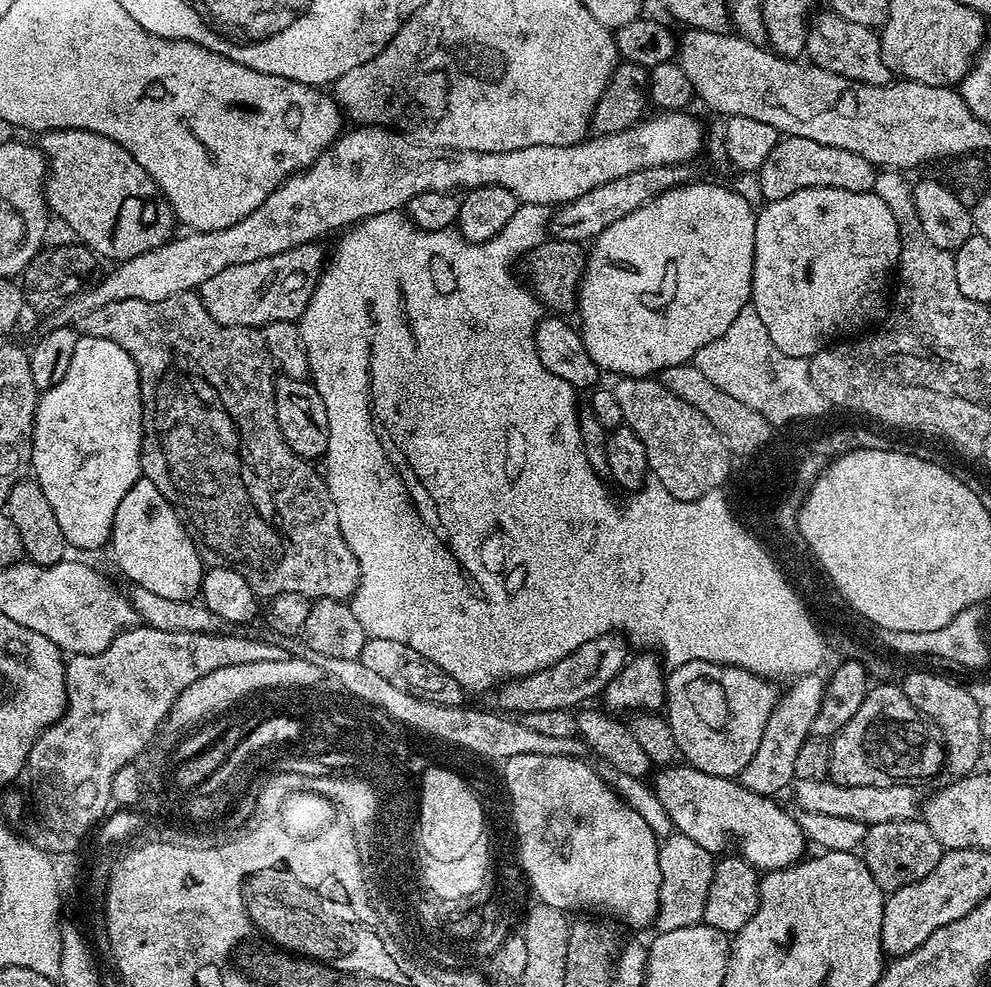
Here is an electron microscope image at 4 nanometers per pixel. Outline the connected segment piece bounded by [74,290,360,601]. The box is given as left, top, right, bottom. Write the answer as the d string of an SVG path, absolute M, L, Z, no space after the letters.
M196 290L162 298L162 302L142 302L138 298L122 302L106 302L106 306L98 306L98 310L90 310L90 314L78 318L74 327L83 335L118 342L118 346L122 346L122 350L126 350L126 354L134 358L134 366L138 370L140 379L144 419L144 433L140 447L140 470L143 479L154 482L154 486L162 490L162 498L166 498L166 502L170 502L170 506L178 514L188 536L196 544L200 559L208 568L238 570L248 579L250 590L254 590L258 598L271 598L278 594L302 594L311 601L322 598L347 601L355 593L356 586L360 582L360 567L340 529L338 510L334 506L334 498L328 489L327 479L317 469L316 473L309 461L299 457L287 445L286 438L279 429L278 419L275 417L274 365L271 356L268 355L268 347L261 329L243 328L237 324L234 326L220 324L214 318L210 318L199 291Z

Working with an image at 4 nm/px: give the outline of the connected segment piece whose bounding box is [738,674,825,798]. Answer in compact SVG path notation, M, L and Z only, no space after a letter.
M809 674L799 677L792 683L792 689L781 695L776 708L766 722L766 730L762 730L762 742L758 742L758 750L754 750L754 758L746 762L739 774L738 783L754 794L762 794L773 798L779 797L779 792L796 780L794 761L798 750L802 750L802 742L809 739L814 714L818 714L818 706L822 706L825 681L819 680L819 675Z

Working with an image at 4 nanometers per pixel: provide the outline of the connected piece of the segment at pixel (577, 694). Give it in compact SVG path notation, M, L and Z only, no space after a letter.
M607 632L598 638L590 638L590 642L582 642L578 650L566 654L566 658L554 662L551 666L534 674L522 676L518 680L509 681L502 690L504 704L510 710L518 710L517 713L520 714L559 708L575 709L591 701L588 700L591 696L597 697L609 681L624 668L624 663L628 659L630 659L630 644L623 635Z

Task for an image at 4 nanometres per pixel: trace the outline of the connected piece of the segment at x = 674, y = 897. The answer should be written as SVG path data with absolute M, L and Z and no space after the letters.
M679 834L663 837L656 849L654 868L660 871L660 900L656 904L654 928L657 933L699 924L704 917L706 890L710 886L713 853L707 852L694 838Z

